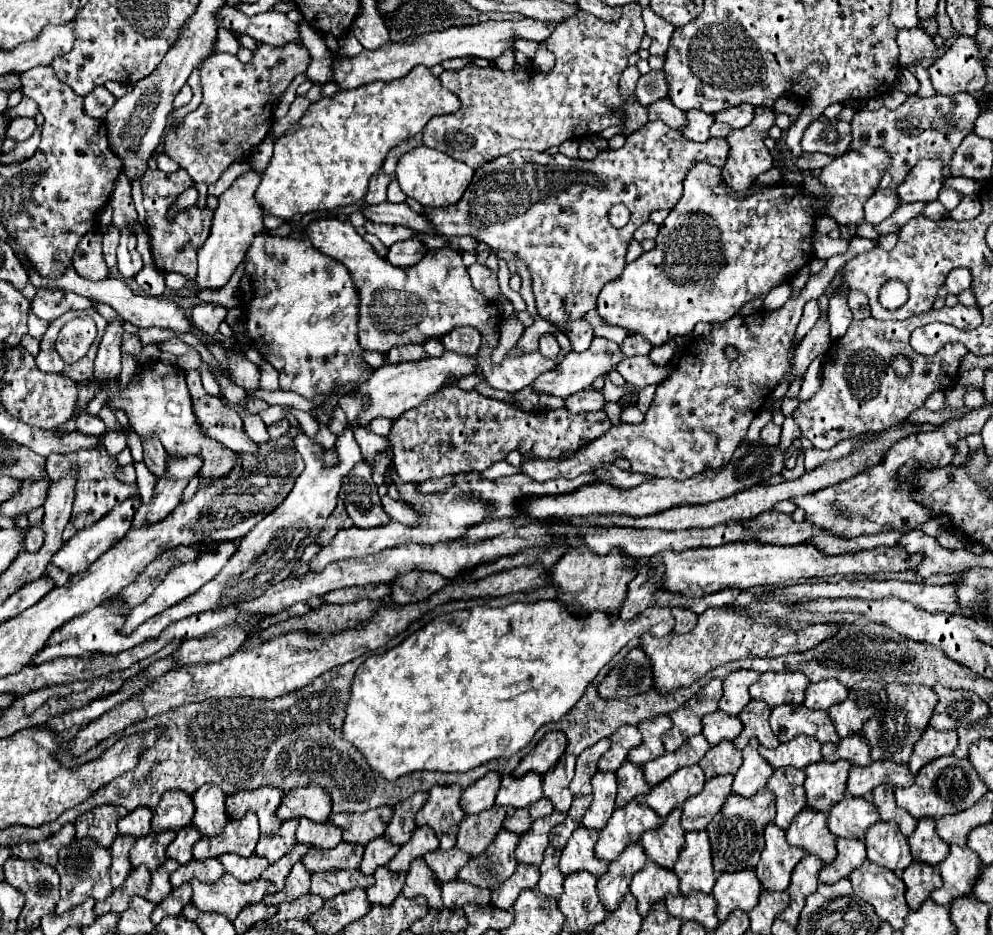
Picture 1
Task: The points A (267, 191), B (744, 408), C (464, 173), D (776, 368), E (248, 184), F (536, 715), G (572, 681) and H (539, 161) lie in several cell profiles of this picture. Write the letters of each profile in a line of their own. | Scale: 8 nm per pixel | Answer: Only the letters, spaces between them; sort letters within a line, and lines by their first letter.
A
B D
C
E
F G
H

